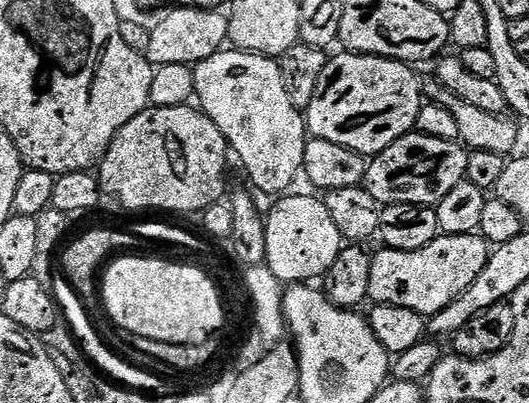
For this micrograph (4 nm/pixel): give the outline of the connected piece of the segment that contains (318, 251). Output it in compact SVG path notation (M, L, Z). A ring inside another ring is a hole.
M286 194L264 216L266 237L264 262L282 284L296 285L302 281L317 281L333 270L343 246L343 236L328 206L309 195Z

